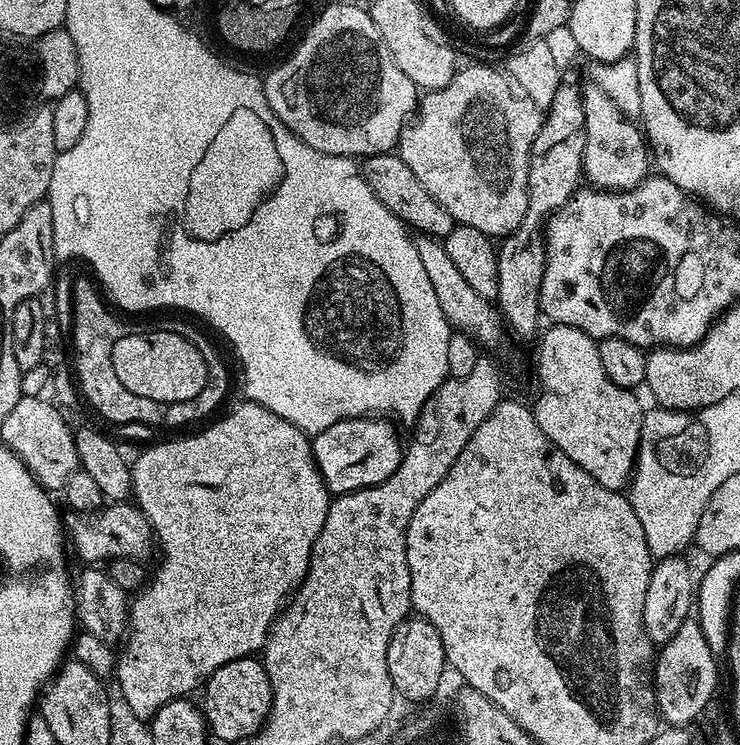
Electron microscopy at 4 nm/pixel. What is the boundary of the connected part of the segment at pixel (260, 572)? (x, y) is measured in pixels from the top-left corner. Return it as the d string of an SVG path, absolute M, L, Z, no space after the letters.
M243 403L229 416L222 417L217 424L209 423L205 432L188 436L185 440L168 440L165 444L156 444L153 448L146 449L137 458L136 464L131 465L134 503L142 510L142 514L148 516L159 556L161 552L156 580L149 579L146 586L131 597L127 633L122 640L124 652L122 648L114 673L114 678L121 683L134 714L141 718L151 718L166 700L179 700L182 694L192 694L188 692L194 691L196 684L203 685L213 669L226 665L228 660L242 659L246 654L261 651L262 645L268 640L268 630L283 609L286 598L291 597L293 591L300 587L301 580L308 573L310 550L316 541L316 533L322 530L322 522L328 512L330 493L316 465L309 433L286 422L286 418L278 418L278 414L266 410L266 406Z

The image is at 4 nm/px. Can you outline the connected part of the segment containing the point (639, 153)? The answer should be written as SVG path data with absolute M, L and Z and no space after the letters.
M599 86L591 87L583 89L586 114L584 176L589 185L601 190L626 192L650 174L650 149L643 131L632 125L633 121L624 115L624 111Z

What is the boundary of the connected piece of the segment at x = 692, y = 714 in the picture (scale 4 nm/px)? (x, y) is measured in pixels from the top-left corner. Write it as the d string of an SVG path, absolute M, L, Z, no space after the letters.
M696 618L682 622L674 636L659 649L654 660L656 711L668 726L692 726L701 719L703 706L717 695L716 664L718 658L711 650Z

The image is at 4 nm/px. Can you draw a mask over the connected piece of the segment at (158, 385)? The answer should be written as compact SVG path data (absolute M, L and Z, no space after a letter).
M129 331L128 336L114 342L112 365L114 374L118 374L126 390L167 406L182 406L194 398L194 394L201 392L202 386L206 386L208 381L208 367L198 352L198 346L192 345L178 333Z

